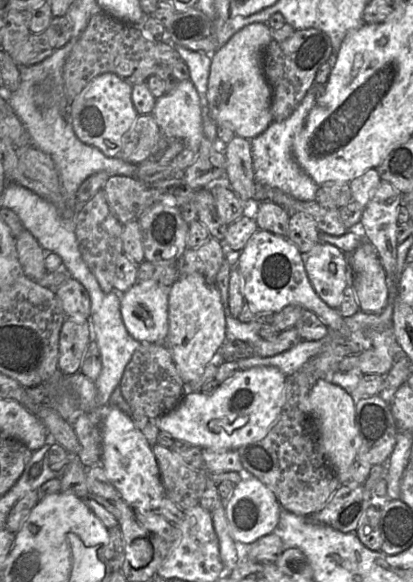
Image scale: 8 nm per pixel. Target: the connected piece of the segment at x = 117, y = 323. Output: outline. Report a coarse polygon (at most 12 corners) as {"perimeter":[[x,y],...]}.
{"perimeter":[[83,258],[70,276],[90,297],[90,341],[102,369],[98,406],[109,406],[140,342],[120,312],[123,293],[104,293]]}

